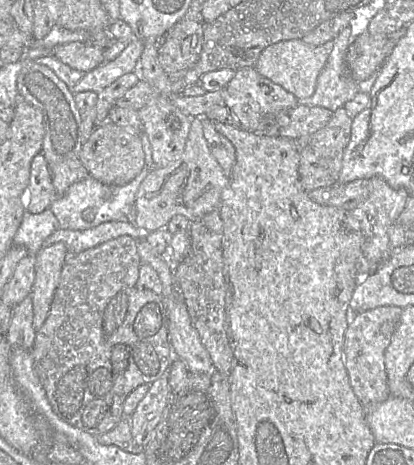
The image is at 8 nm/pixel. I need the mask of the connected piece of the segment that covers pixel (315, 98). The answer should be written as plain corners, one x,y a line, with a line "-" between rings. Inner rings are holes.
349,27
341,30
331,43
330,54
319,74
313,96
302,102
334,112
358,94
359,84
351,77
346,64
346,53
354,39

